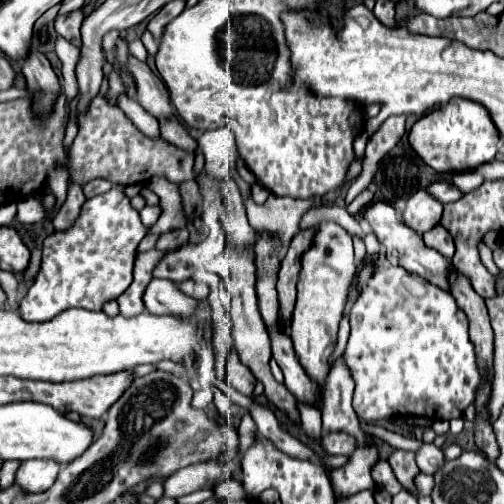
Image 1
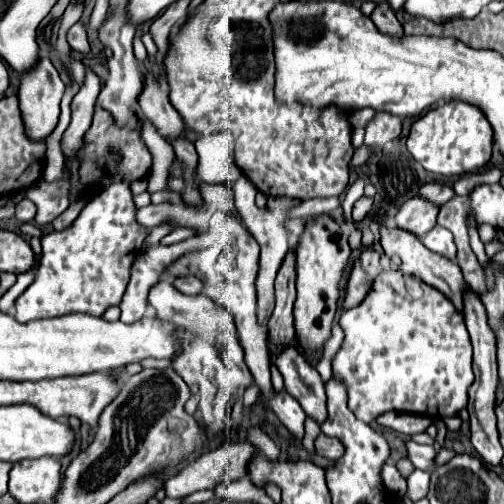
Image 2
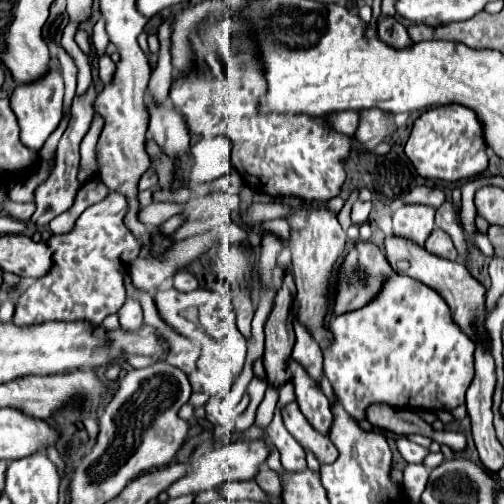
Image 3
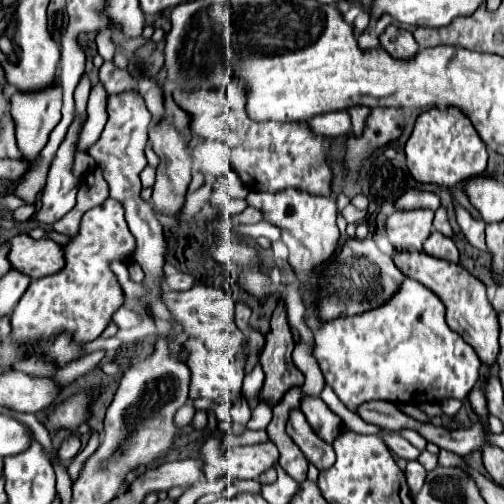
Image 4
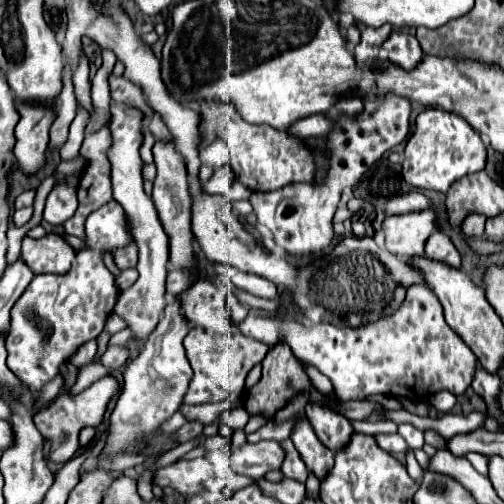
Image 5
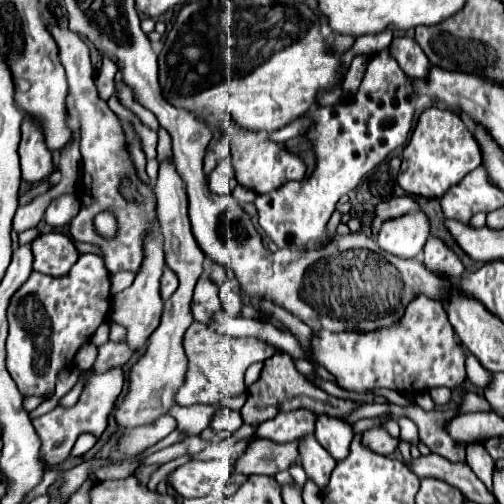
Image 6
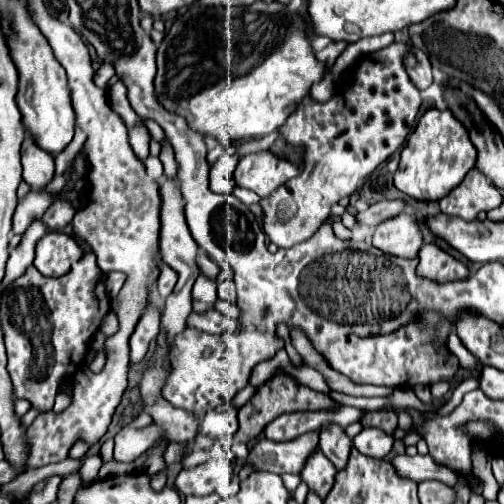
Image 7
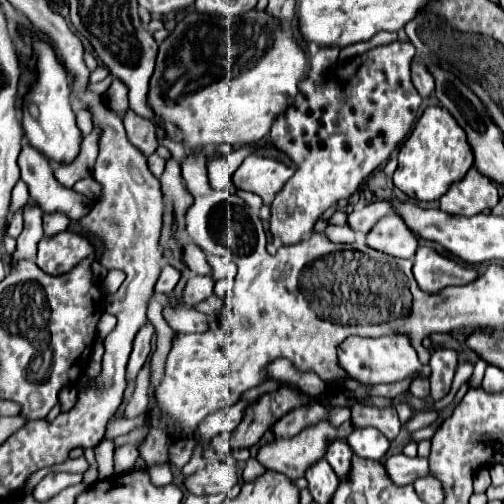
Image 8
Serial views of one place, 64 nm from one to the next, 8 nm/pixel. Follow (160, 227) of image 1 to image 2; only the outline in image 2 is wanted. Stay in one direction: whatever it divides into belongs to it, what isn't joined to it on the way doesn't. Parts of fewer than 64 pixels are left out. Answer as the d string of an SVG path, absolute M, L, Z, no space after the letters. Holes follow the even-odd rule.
M142 118L142 140L152 154L152 172L150 172L148 192L166 190L168 168L174 162L172 146L168 142L164 142L156 130L152 130L152 124L146 118Z

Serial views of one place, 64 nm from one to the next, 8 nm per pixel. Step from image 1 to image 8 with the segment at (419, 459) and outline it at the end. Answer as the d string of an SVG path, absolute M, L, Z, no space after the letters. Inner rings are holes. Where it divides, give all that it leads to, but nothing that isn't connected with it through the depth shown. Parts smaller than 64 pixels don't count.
M354 428L354 432L344 438L344 442L348 442L356 456L368 460L380 460L390 446L390 442L374 428Z

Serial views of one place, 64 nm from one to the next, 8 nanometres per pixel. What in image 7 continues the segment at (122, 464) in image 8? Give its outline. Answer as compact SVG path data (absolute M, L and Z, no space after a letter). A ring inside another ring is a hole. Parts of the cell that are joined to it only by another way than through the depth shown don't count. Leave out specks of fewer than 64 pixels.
M150 424L146 428L124 428L116 434L116 446L114 446L114 460L116 462L134 462L136 458L140 458L148 446L152 446L152 442L164 434L162 428L158 428L156 424Z

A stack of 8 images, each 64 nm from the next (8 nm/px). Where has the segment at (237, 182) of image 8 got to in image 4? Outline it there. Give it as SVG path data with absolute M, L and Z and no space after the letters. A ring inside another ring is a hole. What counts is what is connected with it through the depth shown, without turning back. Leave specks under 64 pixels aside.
M232 82L228 92L224 90L198 90L198 92L174 92L174 100L192 116L192 132L206 140L220 140L230 148L232 170L244 182L248 190L280 192L286 188L300 188L310 194L328 196L330 166L326 164L326 148L330 138L318 136L308 130L304 122L280 124L280 122L252 122L244 110L244 88Z

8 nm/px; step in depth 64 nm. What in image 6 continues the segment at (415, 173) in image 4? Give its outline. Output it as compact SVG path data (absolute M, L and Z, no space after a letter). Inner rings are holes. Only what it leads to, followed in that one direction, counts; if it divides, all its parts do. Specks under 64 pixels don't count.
M428 108L418 118L418 124L402 152L402 170L396 178L398 186L408 194L424 198L440 198L450 186L458 184L468 172L482 164L482 152L472 132L452 110Z

